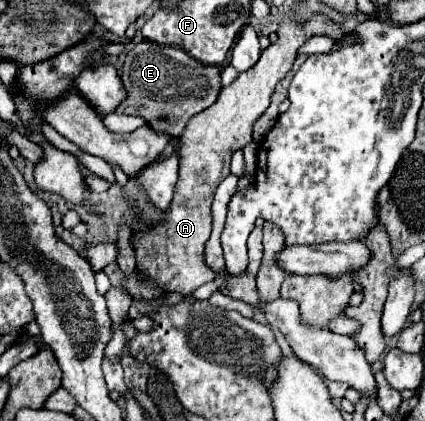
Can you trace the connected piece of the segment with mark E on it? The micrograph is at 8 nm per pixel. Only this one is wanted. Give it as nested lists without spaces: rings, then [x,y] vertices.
[[[151,41],[137,43],[125,59],[121,79],[129,97],[119,105],[117,113],[137,115],[147,121],[151,129],[167,135],[181,135],[187,121],[211,107],[221,91],[221,71],[215,65],[203,65],[191,59],[179,47],[167,47]]]

